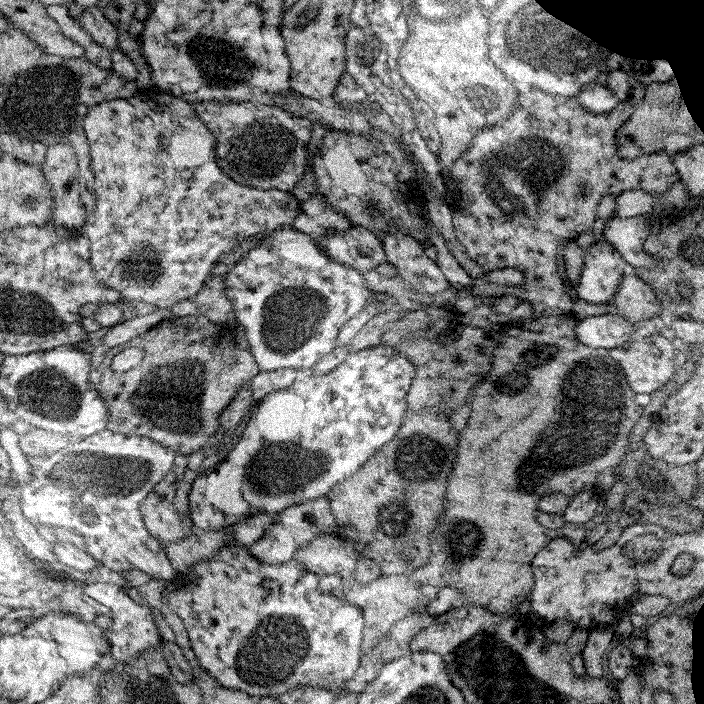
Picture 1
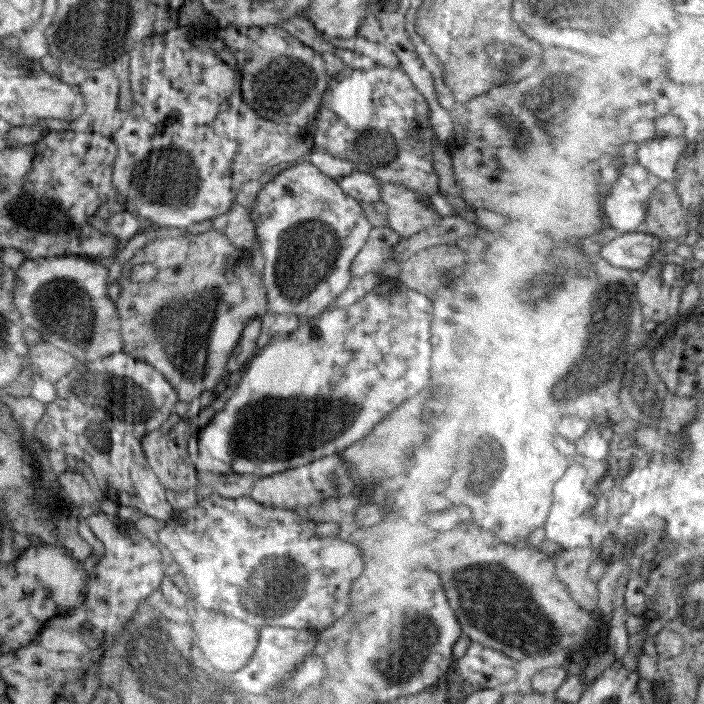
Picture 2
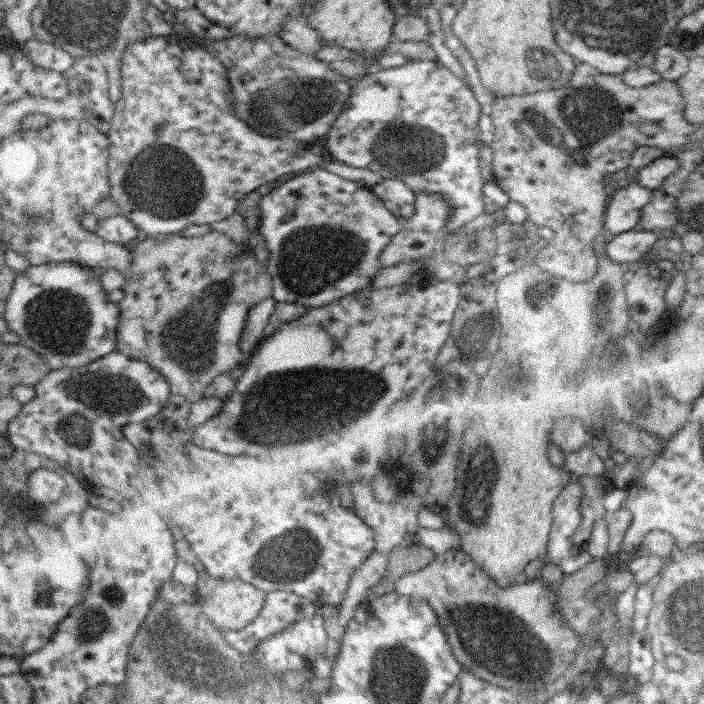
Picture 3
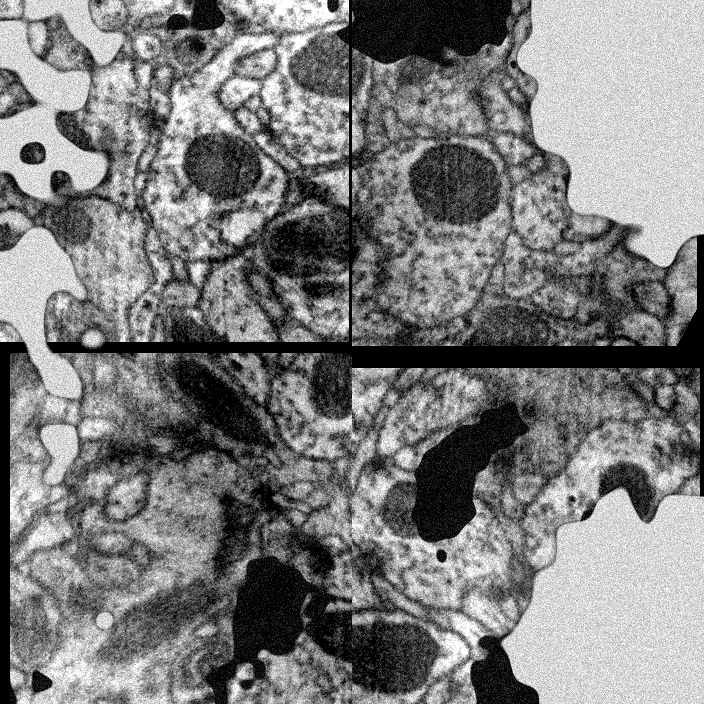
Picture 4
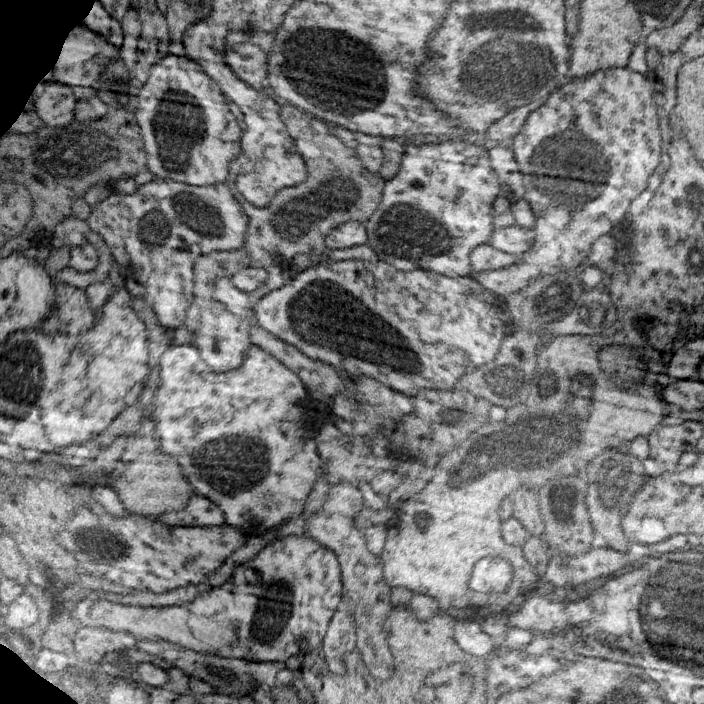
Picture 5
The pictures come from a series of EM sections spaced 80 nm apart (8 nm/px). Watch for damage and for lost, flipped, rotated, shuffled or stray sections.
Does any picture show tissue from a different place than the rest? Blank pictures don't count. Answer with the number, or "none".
none

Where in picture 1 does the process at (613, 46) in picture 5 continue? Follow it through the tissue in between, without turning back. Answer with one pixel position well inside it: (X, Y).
(317, 49)

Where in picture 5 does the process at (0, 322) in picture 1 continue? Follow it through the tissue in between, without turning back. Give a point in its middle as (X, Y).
(247, 0)

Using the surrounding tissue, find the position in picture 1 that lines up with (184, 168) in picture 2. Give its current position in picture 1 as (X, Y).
(160, 253)

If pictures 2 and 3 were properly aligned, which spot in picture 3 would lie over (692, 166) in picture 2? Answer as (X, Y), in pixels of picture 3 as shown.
(693, 181)

